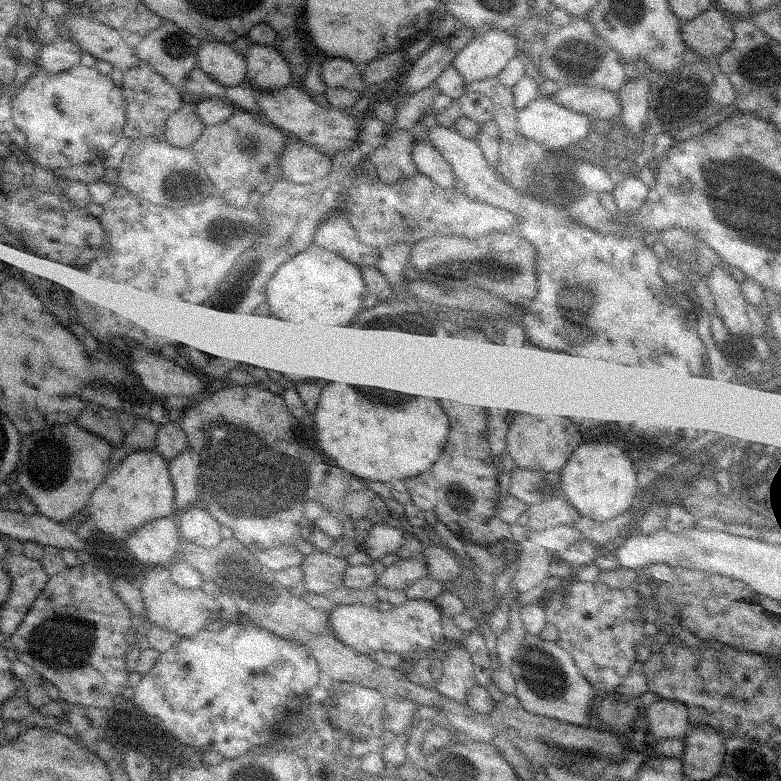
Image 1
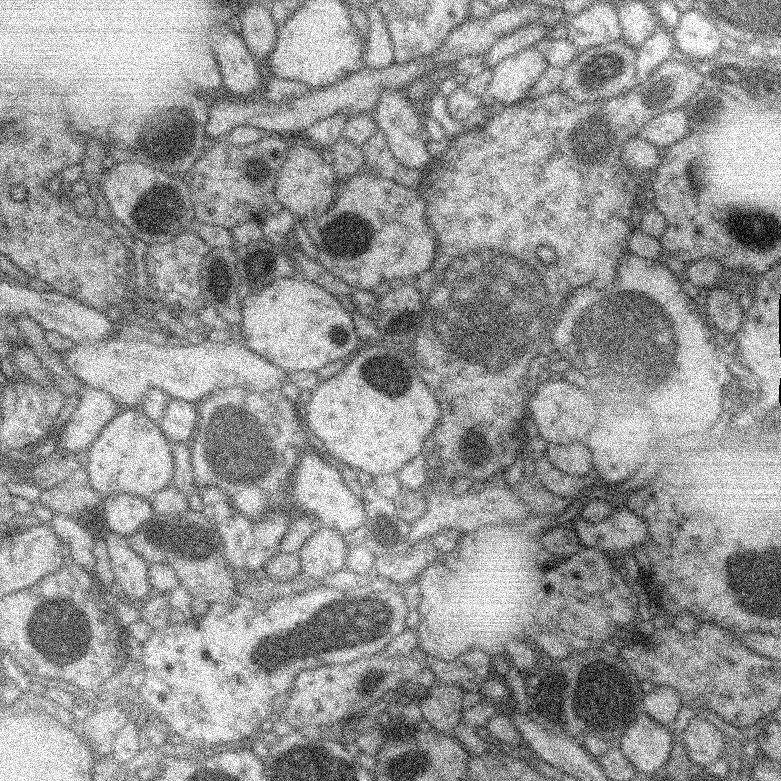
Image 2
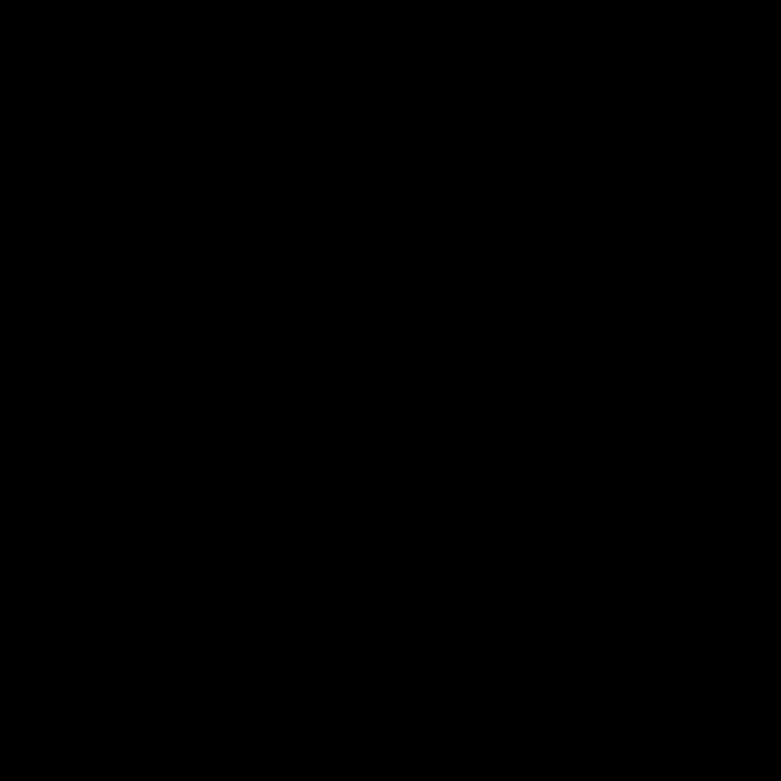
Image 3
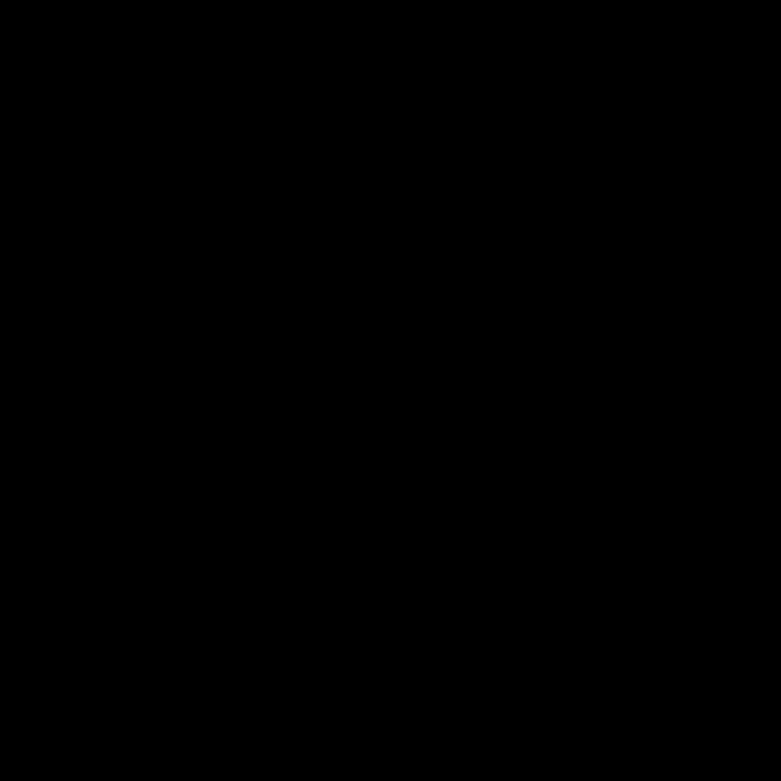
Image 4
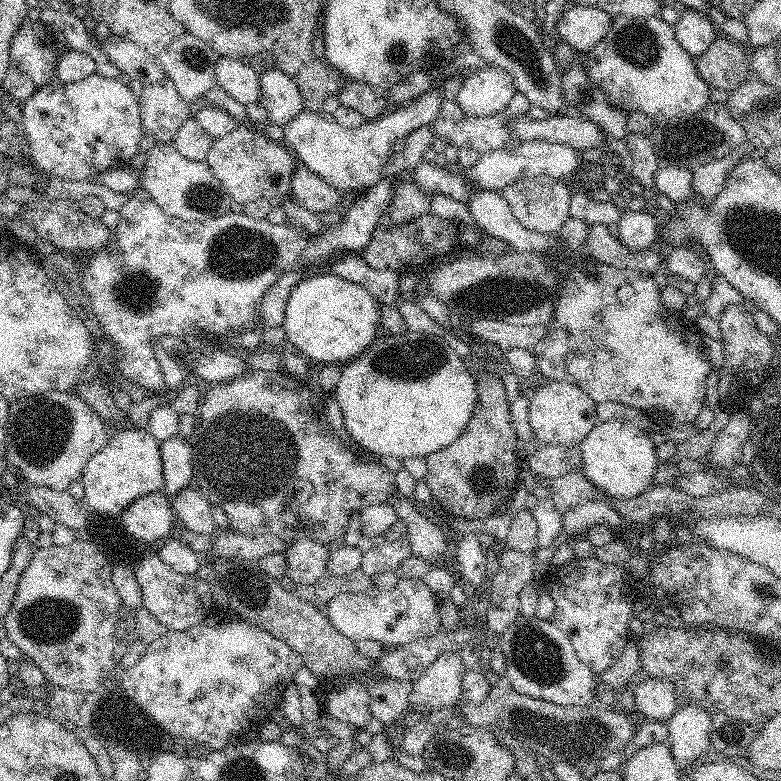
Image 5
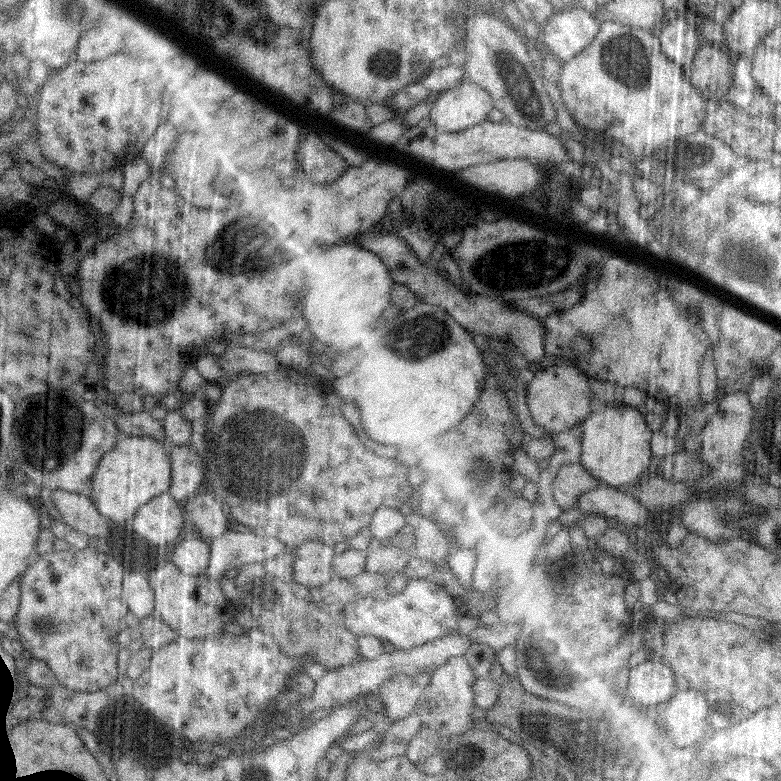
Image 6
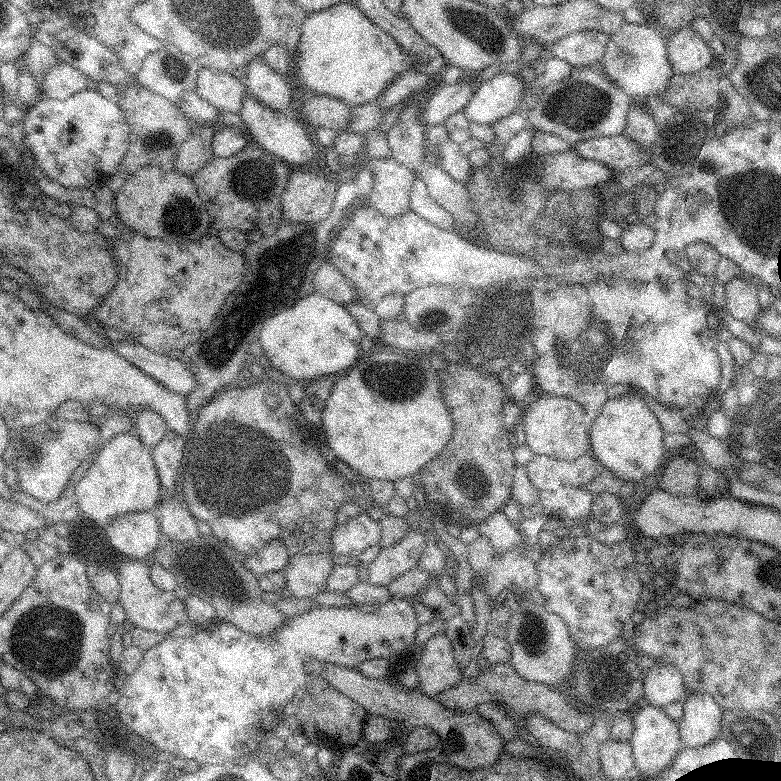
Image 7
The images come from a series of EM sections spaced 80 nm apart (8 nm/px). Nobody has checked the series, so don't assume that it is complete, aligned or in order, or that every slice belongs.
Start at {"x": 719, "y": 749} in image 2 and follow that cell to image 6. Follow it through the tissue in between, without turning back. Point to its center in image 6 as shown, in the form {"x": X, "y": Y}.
{"x": 687, "y": 722}

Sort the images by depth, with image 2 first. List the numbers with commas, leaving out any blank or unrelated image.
2, 7, 1, 5, 6

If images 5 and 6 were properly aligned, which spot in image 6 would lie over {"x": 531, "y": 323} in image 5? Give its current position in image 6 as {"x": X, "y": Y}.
{"x": 535, "y": 298}

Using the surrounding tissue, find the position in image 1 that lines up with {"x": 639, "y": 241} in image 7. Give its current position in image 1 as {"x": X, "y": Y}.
{"x": 637, "y": 195}

